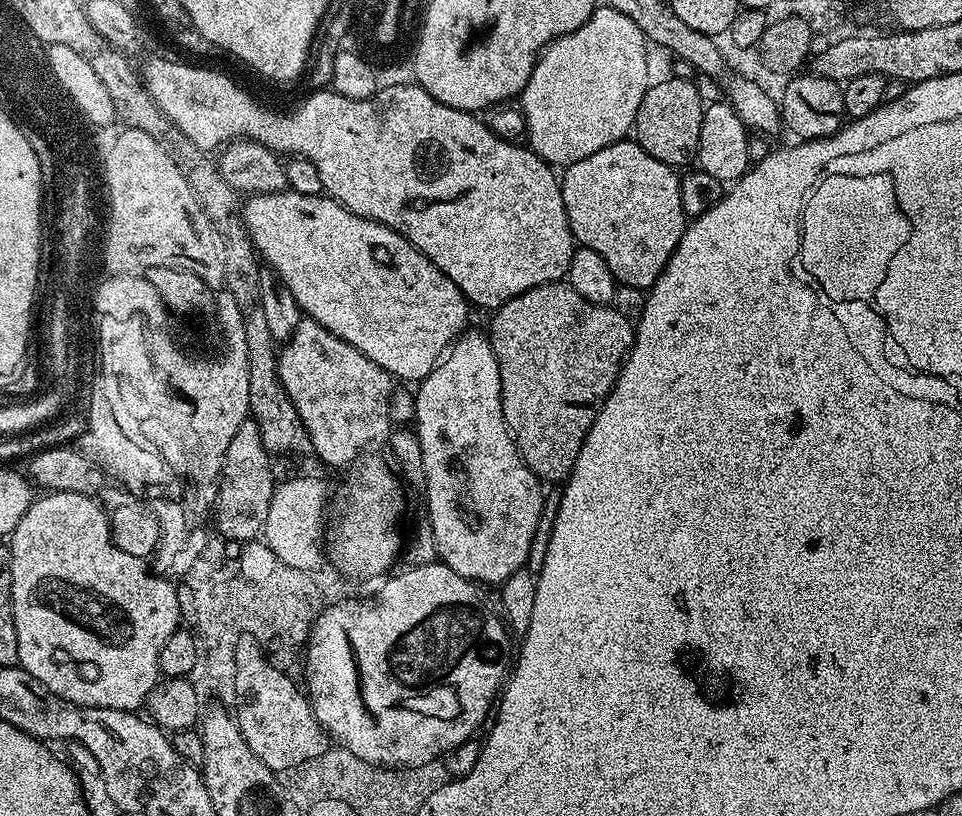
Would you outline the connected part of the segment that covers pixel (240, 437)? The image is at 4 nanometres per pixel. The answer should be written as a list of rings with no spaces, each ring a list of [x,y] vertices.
[[[247,418],[228,445],[219,479],[219,535],[225,541],[255,541],[263,533],[276,485],[270,454],[265,450],[256,421]]]

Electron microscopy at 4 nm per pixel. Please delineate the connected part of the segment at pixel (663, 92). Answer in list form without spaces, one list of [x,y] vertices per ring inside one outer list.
[[[671,78],[649,87],[642,98],[634,127],[634,139],[642,146],[642,150],[646,150],[646,154],[658,158],[658,162],[681,166],[691,165],[696,159],[706,100],[700,97],[694,85],[692,80]]]

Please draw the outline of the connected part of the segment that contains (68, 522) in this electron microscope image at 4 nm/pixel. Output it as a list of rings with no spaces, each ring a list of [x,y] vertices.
[[[49,491],[44,497],[33,499],[21,521],[10,535],[10,551],[12,553],[12,609],[14,610],[14,630],[18,630],[19,667],[26,669],[42,686],[54,690],[62,698],[87,708],[113,708],[131,712],[139,709],[147,701],[153,687],[161,679],[158,654],[162,654],[162,646],[166,646],[166,638],[174,634],[182,624],[179,594],[177,585],[163,575],[145,572],[138,563],[140,557],[126,554],[112,541],[109,528],[109,513],[95,504],[91,495],[66,491]]]

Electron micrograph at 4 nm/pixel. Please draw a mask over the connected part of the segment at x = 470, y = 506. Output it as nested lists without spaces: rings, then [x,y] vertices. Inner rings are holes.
[[[465,331],[464,335],[448,349],[436,369],[427,378],[419,381],[414,392],[416,398],[414,429],[418,436],[418,442],[421,443],[422,466],[426,470],[426,482],[428,483],[426,489],[428,516],[426,516],[426,520],[434,530],[434,542],[439,563],[450,566],[450,570],[454,570],[454,574],[462,574],[462,578],[467,580],[479,582],[481,585],[484,583],[499,586],[504,583],[506,578],[510,578],[510,574],[514,574],[519,568],[527,565],[530,542],[534,542],[534,530],[538,530],[540,515],[544,509],[544,488],[542,481],[529,470],[528,463],[520,457],[516,442],[513,440],[511,432],[508,431],[508,423],[502,410],[502,382],[498,370],[498,358],[494,358],[492,341],[485,333],[483,336],[480,332],[472,331]]]

